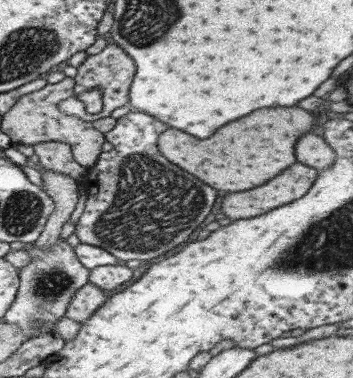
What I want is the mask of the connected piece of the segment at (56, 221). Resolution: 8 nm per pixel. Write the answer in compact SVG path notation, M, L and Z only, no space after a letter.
M49 171L42 172L41 177L43 187L46 189L44 192L52 199L54 208L33 244L40 250L48 250L52 244L56 244L63 224L78 204L78 193L77 184L71 177Z

